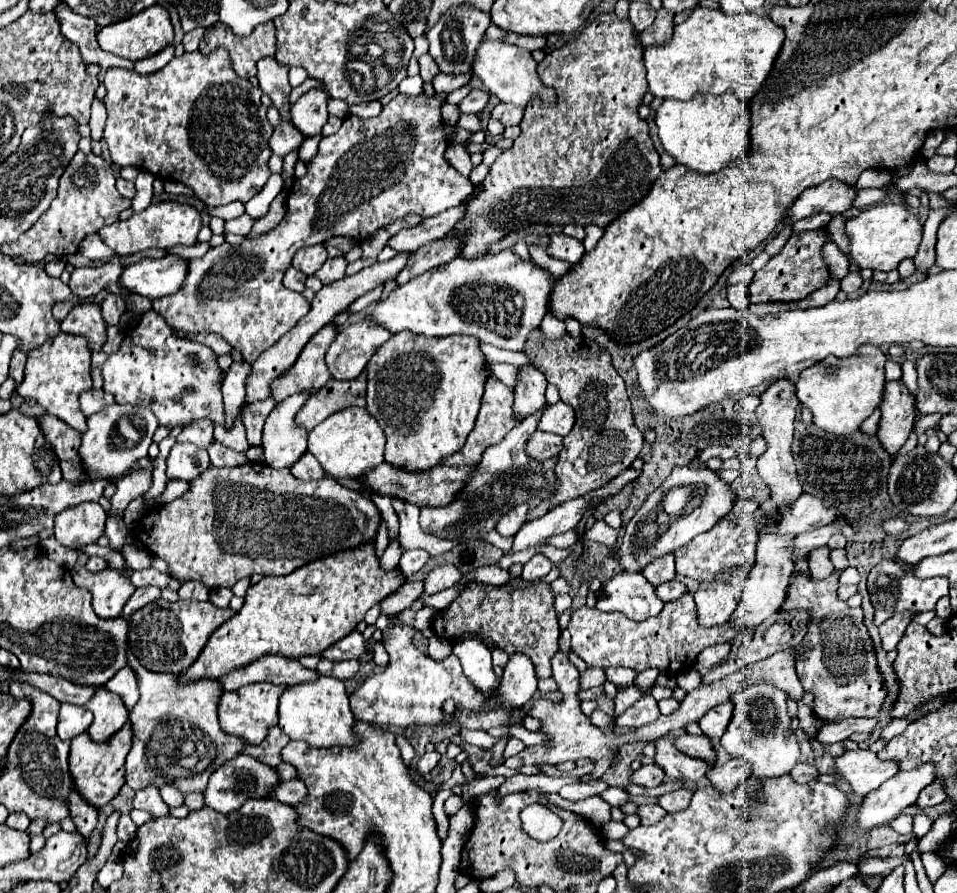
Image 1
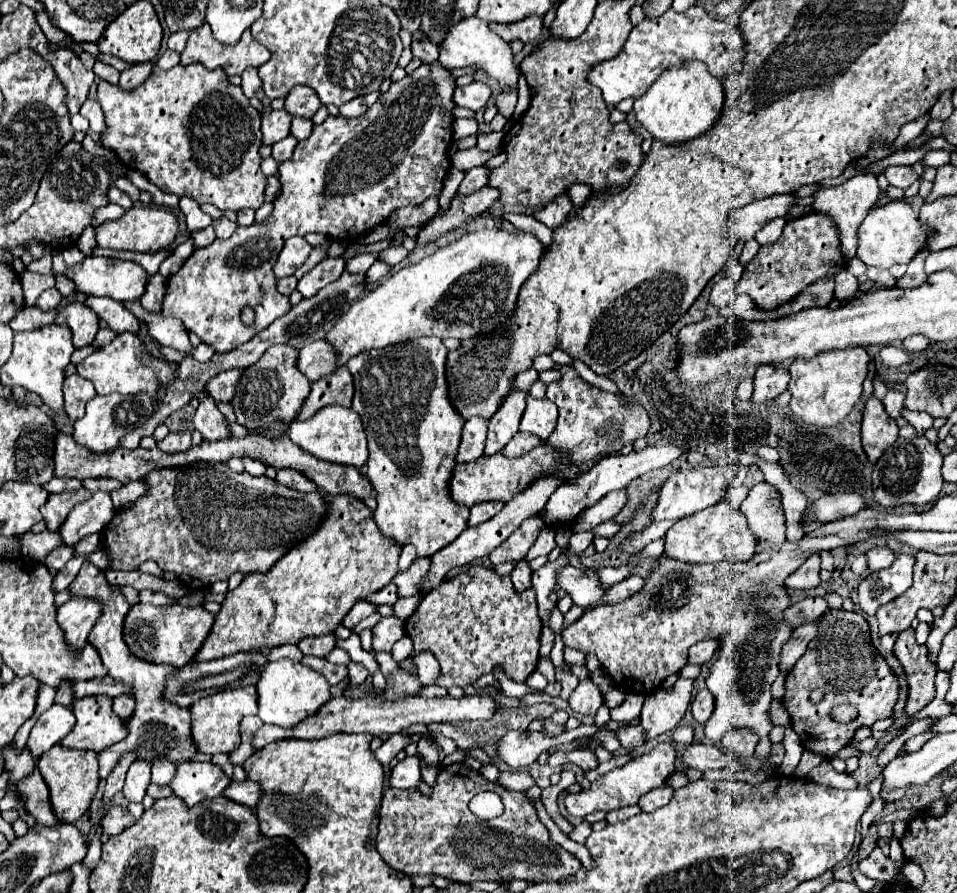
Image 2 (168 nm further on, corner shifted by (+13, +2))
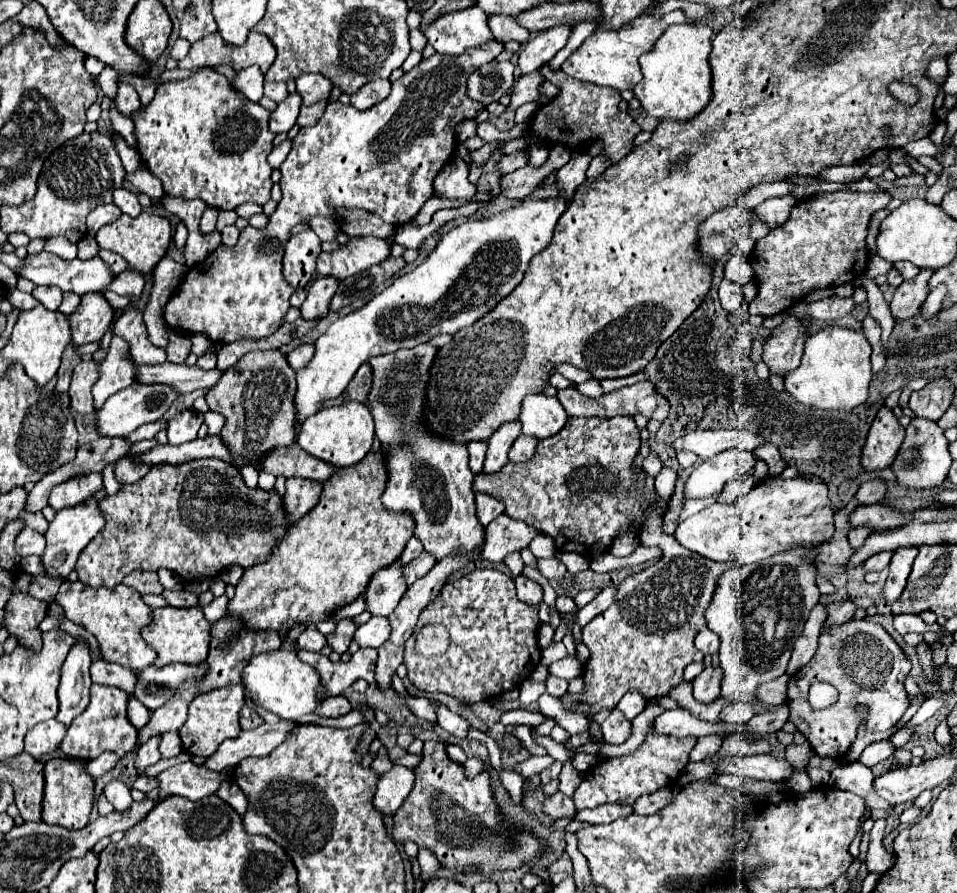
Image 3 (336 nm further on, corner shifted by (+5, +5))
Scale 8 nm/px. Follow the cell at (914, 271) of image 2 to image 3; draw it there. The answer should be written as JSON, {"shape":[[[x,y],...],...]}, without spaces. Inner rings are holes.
{"shape":[[[925,268],[915,278],[903,280],[903,284],[897,288],[897,292],[891,300],[891,312],[897,312],[897,316],[901,316],[901,320],[911,318],[913,312],[917,312],[917,304],[921,304],[921,300],[925,300],[925,296],[929,294],[931,274],[933,272],[929,268]]]}

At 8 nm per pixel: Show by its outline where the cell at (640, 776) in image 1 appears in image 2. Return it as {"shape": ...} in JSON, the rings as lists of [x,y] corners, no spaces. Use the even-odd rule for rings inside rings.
{"shape":[[[661,743],[661,745],[653,747],[649,753],[643,753],[641,757],[629,761],[625,767],[613,769],[613,771],[597,777],[591,783],[589,789],[585,789],[585,791],[581,791],[577,795],[567,795],[565,797],[565,807],[567,807],[569,815],[583,817],[583,815],[593,813],[597,809],[613,811],[617,807],[635,805],[641,795],[645,795],[653,787],[661,787],[665,783],[665,779],[675,771],[675,757],[677,757],[677,753],[675,753],[673,745],[671,743]]]}

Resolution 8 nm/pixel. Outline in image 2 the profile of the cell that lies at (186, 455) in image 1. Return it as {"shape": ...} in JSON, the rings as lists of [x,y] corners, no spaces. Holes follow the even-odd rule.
{"shape":[[[191,429],[185,431],[177,431],[177,433],[169,433],[165,439],[157,441],[157,447],[165,453],[179,453],[179,451],[187,451],[191,447]]]}

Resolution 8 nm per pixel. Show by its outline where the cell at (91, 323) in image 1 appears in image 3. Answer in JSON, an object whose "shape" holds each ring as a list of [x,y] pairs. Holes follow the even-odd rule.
{"shape":[[[89,294],[81,296],[79,308],[69,316],[73,344],[89,344],[99,342],[105,330],[113,322],[113,308],[103,298],[103,294]]]}

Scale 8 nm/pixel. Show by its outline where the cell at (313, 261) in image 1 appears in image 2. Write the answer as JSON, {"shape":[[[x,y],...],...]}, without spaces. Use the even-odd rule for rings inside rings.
{"shape":[[[303,237],[287,239],[275,265],[275,277],[281,279],[281,277],[293,275],[305,263],[309,253],[311,253],[311,245]]]}

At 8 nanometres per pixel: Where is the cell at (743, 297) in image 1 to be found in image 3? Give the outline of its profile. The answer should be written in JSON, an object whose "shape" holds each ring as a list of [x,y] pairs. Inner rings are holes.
{"shape":[[[723,280],[719,284],[719,300],[721,300],[721,306],[727,310],[727,312],[733,312],[741,306],[743,302],[743,292],[741,292],[741,286],[737,286],[735,282],[731,280]]]}

